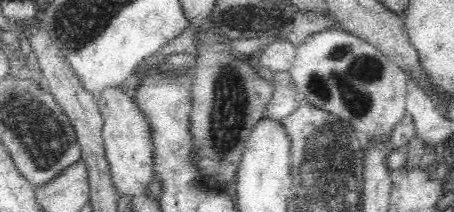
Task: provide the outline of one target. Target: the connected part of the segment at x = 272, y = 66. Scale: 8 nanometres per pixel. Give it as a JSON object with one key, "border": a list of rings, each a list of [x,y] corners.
{"border":[[[289,40],[269,44],[254,59],[256,67],[268,68],[272,73],[289,72],[294,64],[297,55],[297,48]]]}

